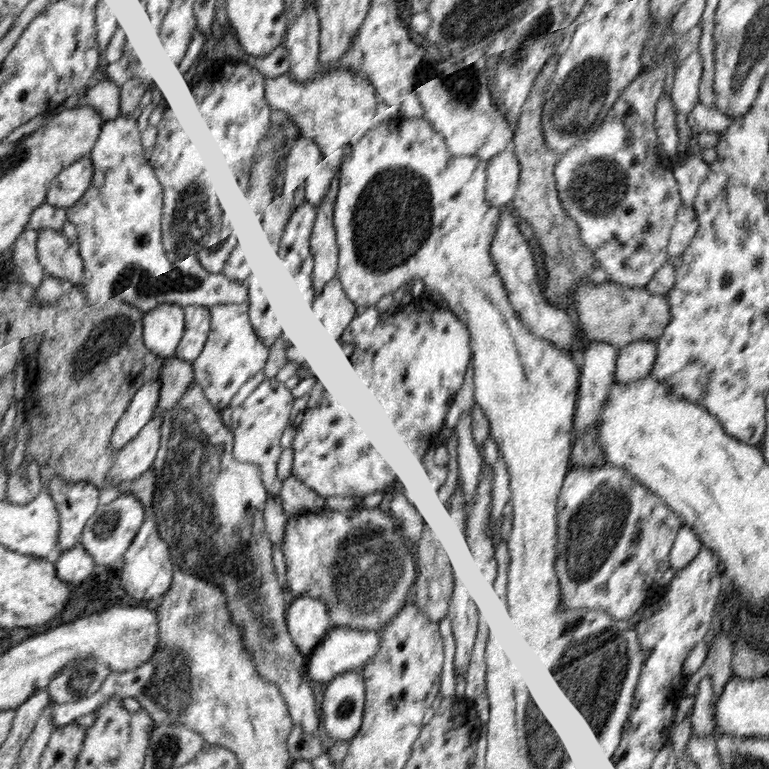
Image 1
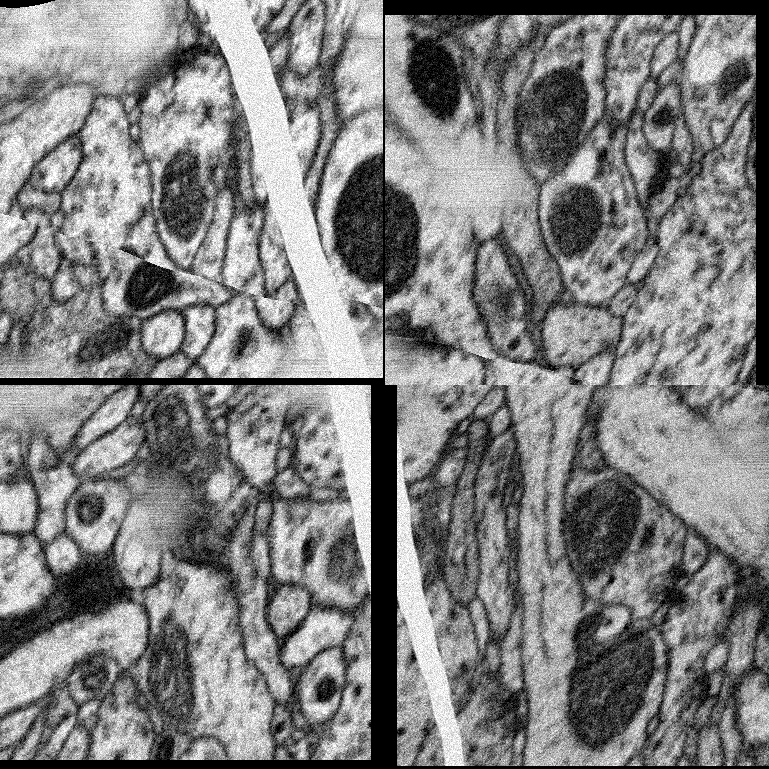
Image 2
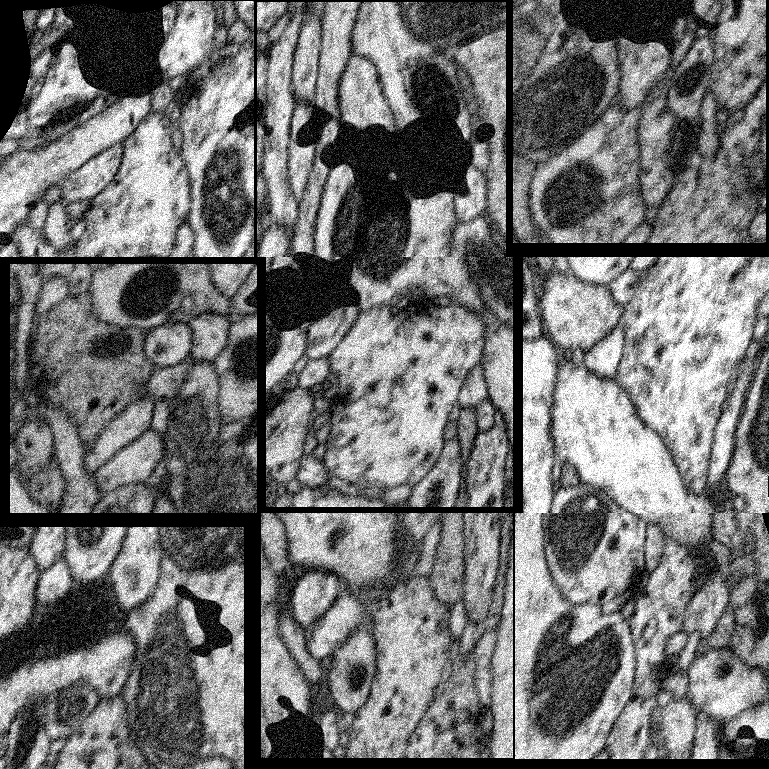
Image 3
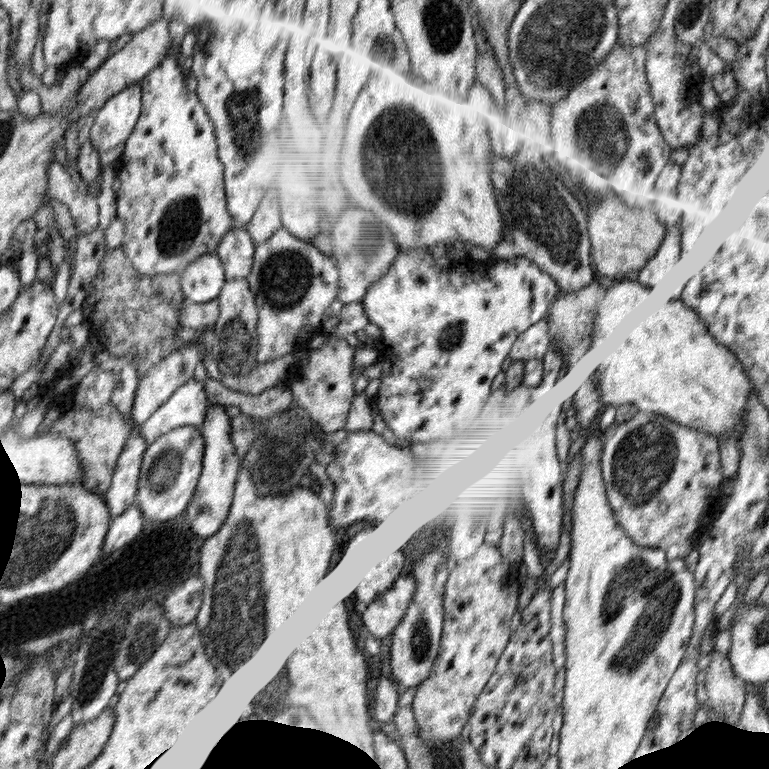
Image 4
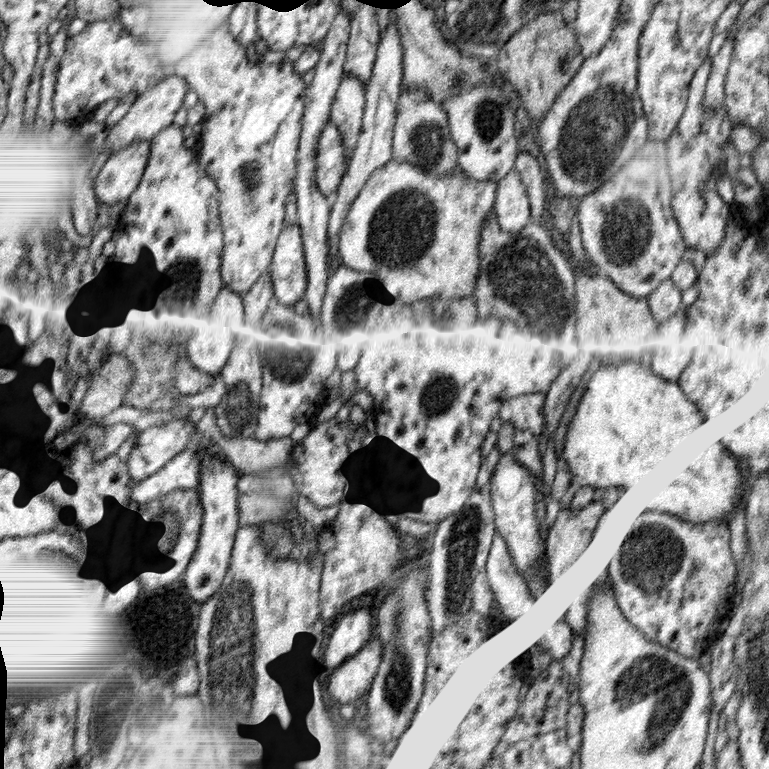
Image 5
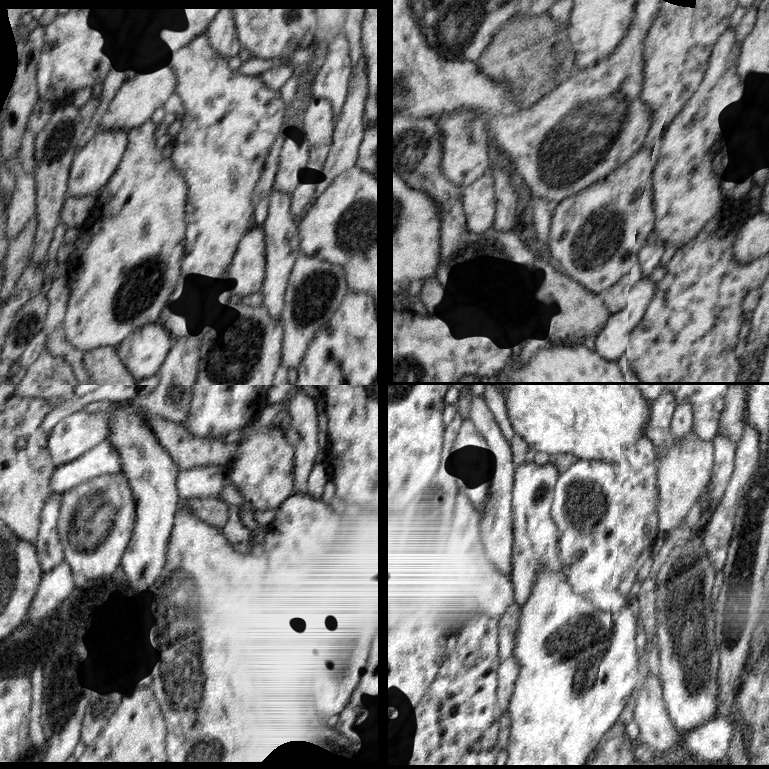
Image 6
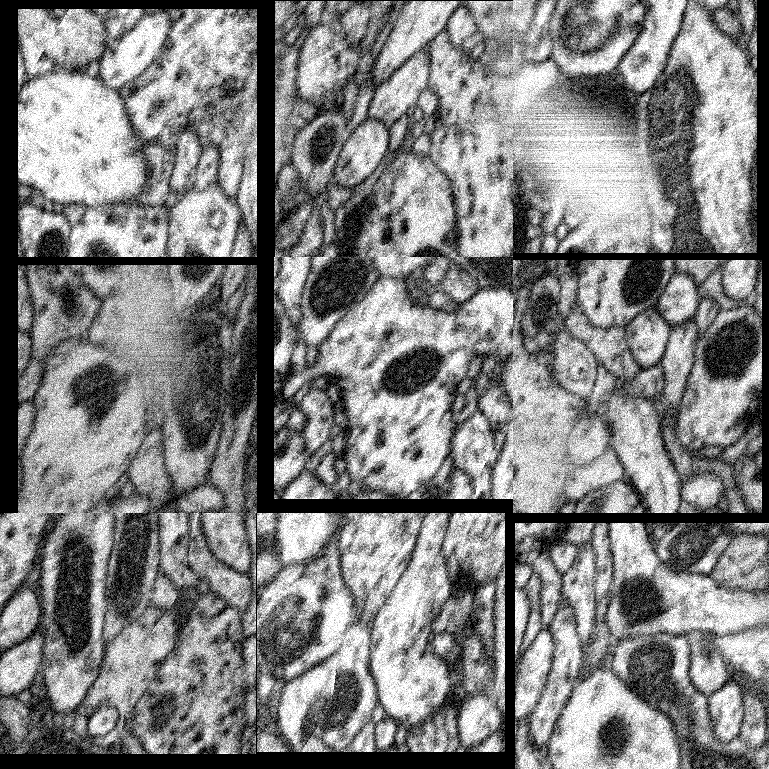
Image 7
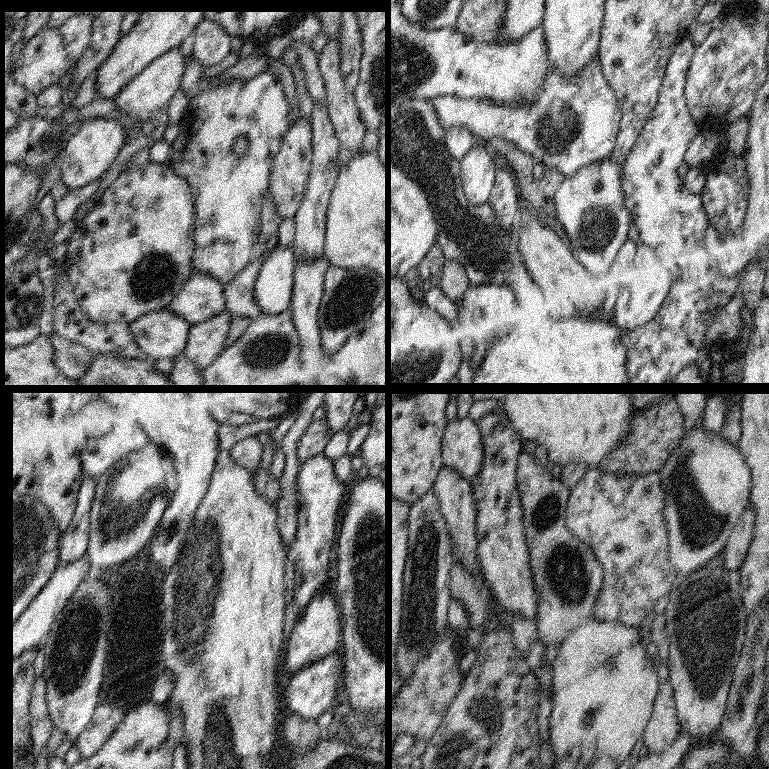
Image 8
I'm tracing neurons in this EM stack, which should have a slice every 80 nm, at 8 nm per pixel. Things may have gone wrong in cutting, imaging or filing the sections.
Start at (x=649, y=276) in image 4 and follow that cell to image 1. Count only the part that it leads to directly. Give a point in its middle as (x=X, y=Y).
(x=637, y=360)

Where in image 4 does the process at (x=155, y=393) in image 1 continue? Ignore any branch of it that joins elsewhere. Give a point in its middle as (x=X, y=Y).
(x=177, y=369)

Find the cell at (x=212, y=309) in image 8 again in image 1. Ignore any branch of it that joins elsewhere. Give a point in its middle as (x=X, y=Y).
(x=198, y=325)

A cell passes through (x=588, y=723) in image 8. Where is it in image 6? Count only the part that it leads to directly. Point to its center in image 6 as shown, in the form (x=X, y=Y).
(x=576, y=679)

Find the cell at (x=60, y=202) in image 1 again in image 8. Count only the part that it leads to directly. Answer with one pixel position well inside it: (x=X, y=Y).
(x=90, y=152)

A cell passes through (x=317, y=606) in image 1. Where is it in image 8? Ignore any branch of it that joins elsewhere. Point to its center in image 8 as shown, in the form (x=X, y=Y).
(x=318, y=630)

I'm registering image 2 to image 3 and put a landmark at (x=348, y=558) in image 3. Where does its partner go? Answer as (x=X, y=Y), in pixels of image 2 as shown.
(x=321, y=567)

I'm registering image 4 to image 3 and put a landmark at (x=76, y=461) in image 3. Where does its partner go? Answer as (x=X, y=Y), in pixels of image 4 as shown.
(x=128, y=413)

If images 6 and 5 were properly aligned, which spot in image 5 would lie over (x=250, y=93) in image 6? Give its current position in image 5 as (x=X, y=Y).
(x=272, y=85)

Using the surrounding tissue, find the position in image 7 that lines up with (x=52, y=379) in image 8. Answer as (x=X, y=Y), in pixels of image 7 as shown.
(x=559, y=388)

